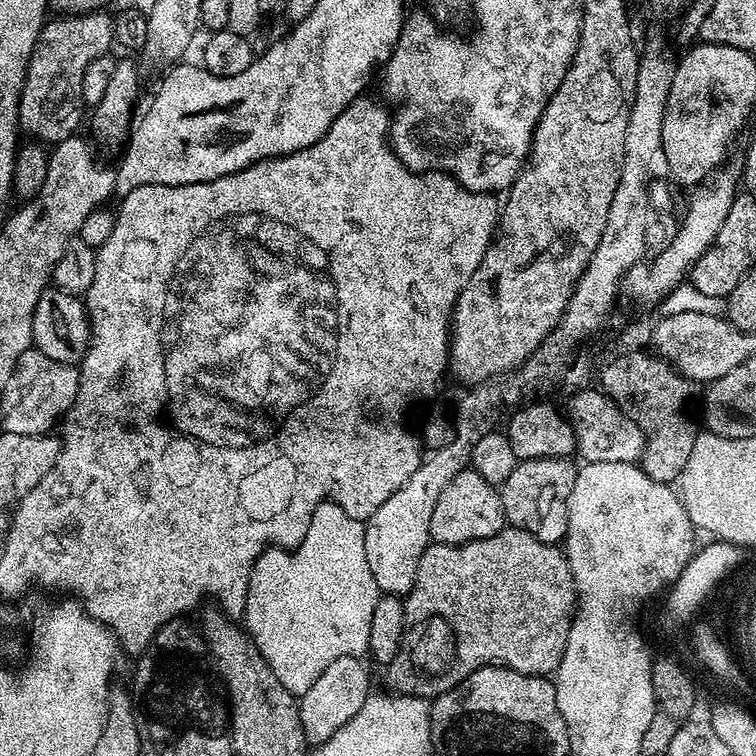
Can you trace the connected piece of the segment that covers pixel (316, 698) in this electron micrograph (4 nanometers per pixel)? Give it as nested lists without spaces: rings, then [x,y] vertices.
[[[342,655],[322,670],[310,689],[301,693],[298,700],[299,716],[302,718],[303,734],[309,745],[315,746],[328,741],[364,705],[370,689],[368,674],[362,663],[361,657]]]

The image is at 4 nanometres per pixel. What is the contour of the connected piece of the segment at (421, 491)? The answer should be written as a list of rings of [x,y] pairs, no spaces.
[[[454,416],[454,423],[456,437],[446,446],[431,449],[421,459],[418,470],[414,470],[408,481],[394,490],[394,494],[390,494],[390,498],[386,498],[386,502],[382,502],[382,506],[378,506],[378,510],[369,515],[364,524],[366,562],[370,565],[370,574],[374,574],[374,582],[378,582],[381,593],[403,597],[414,586],[418,562],[432,540],[430,518],[434,515],[438,494],[446,490],[450,478],[469,467],[478,430],[485,427],[486,420]]]

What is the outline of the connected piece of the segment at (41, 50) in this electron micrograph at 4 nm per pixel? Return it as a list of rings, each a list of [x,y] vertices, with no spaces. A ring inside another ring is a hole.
[[[97,10],[87,12],[81,16],[64,16],[52,18],[45,23],[40,31],[40,38],[36,41],[34,50],[30,54],[30,62],[26,70],[26,78],[20,95],[18,114],[20,115],[19,127],[29,132],[33,141],[44,146],[55,146],[67,136],[73,135],[80,124],[80,108],[84,104],[82,98],[82,70],[94,62],[94,58],[109,55],[113,47],[113,17],[107,16],[107,11]]]

